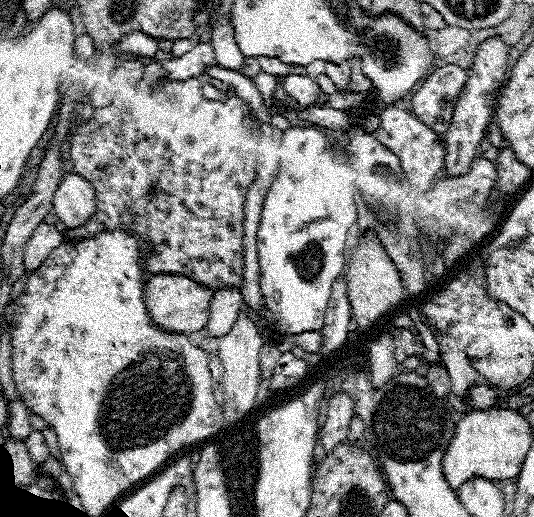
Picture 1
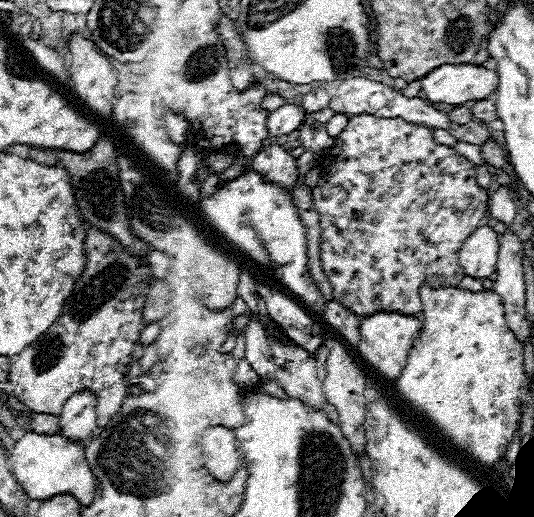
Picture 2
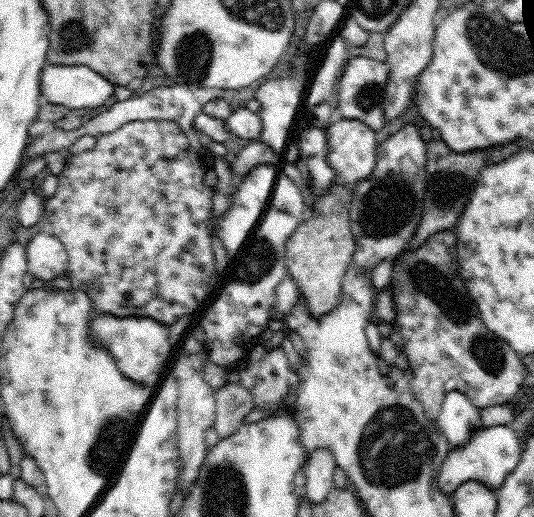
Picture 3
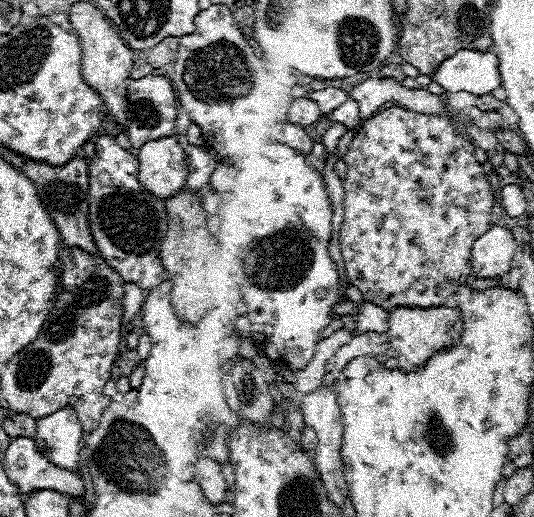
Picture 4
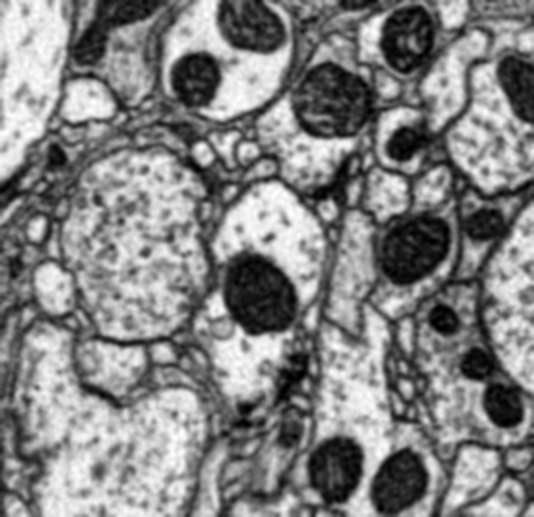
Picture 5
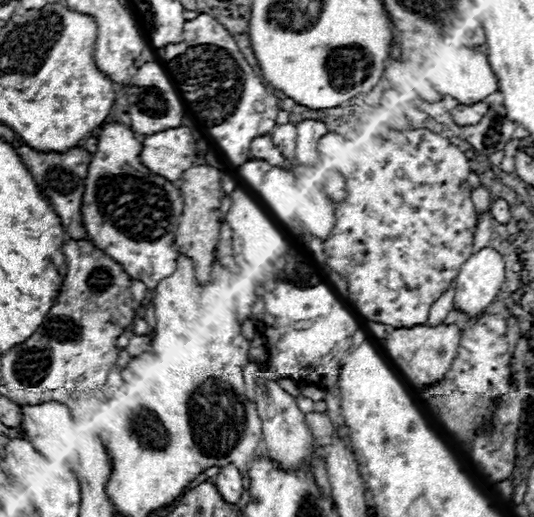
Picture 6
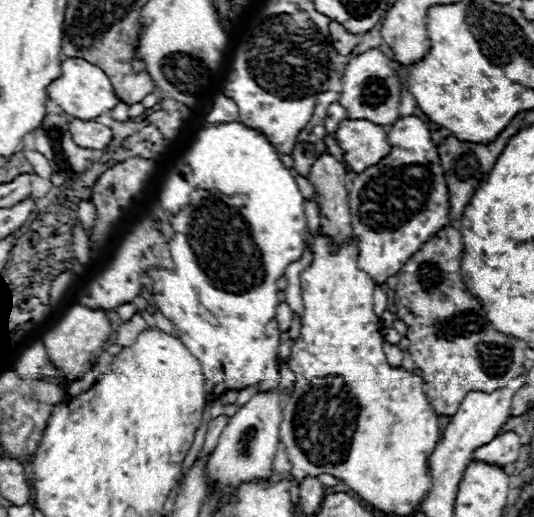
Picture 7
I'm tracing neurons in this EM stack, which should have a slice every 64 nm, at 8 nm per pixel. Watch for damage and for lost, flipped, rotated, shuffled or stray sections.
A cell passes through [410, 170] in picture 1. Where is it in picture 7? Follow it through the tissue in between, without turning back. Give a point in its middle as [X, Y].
[363, 143]

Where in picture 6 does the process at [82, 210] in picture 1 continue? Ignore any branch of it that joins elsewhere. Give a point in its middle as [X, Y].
[477, 287]

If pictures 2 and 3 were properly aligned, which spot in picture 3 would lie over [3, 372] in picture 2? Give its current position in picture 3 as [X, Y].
[531, 368]

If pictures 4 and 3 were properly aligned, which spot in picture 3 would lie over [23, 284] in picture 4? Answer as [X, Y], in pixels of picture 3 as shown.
[498, 270]

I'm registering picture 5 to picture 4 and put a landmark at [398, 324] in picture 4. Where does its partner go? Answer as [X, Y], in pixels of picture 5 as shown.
[144, 357]

